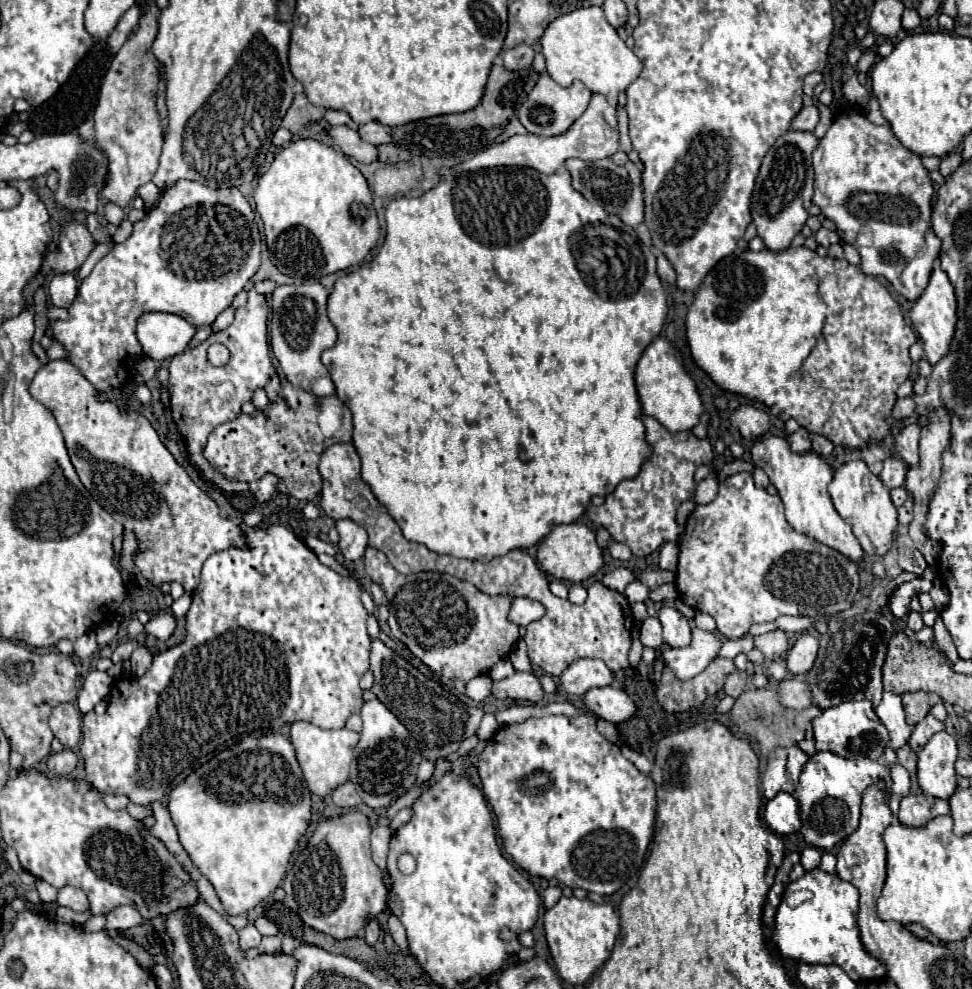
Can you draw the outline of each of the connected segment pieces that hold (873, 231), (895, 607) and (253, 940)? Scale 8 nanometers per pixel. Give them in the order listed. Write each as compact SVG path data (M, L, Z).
M851 110L849 114L839 116L819 140L813 154L813 170L813 204L817 204L821 212L835 222L837 234L857 248L863 272L871 276L875 276L875 272L883 274L903 298L909 302L917 300L917 296L925 292L925 284L929 284L933 262L941 250L941 240L931 230L931 200L935 190L921 158L893 136L889 124L875 126L859 114L859 110Z
M911 580L911 582L903 582L901 586L897 586L889 594L889 606L891 606L895 620L905 620L907 614L911 612L909 608L911 598L917 594L929 592L929 588L931 588L931 582L923 582L923 580Z
M247 924L245 928L239 930L239 944L243 950L247 948L257 948L261 942L261 934L257 932L257 928L253 924Z

